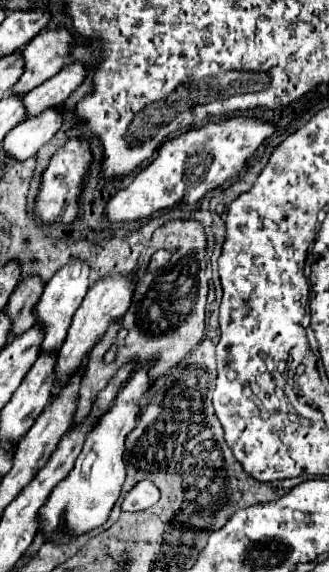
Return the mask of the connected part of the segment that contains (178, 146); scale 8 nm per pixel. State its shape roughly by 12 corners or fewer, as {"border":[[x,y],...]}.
{"border":[[235,115],[167,139],[105,209],[135,221],[245,171],[271,133]]}

